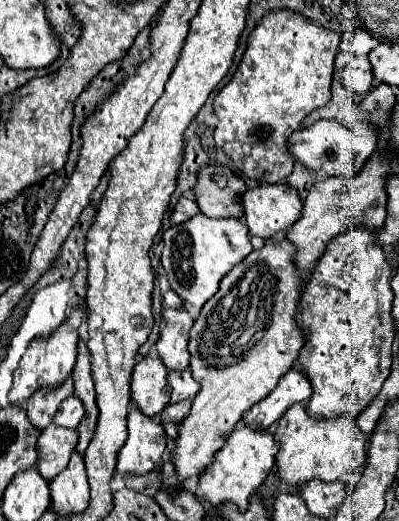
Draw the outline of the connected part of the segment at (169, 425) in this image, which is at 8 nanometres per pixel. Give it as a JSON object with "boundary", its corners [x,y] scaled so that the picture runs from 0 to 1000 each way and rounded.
{"boundary":[[[456,768],[446,775],[421,775],[406,795],[401,795],[401,810],[411,818],[411,829],[421,841],[441,841],[441,821],[456,810],[456,802],[476,791],[476,772],[481,768]]]}

